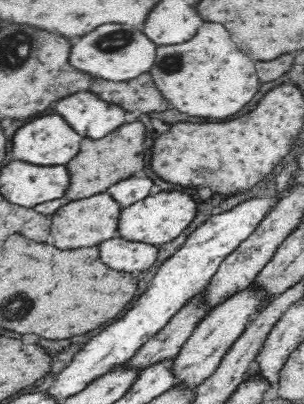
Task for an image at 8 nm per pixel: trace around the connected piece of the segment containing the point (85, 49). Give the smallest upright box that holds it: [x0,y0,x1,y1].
[70,24,156,82]

